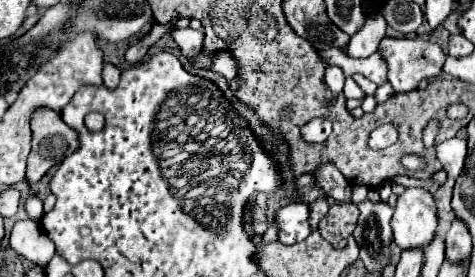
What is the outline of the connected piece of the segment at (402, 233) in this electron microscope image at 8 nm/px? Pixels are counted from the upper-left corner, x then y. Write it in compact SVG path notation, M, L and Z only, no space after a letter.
M408 187L400 197L392 215L392 229L396 245L406 249L424 249L432 239L438 225L436 205L432 193Z

